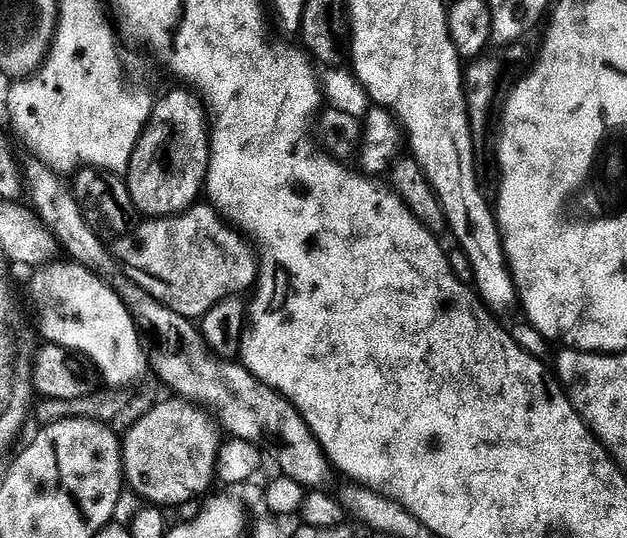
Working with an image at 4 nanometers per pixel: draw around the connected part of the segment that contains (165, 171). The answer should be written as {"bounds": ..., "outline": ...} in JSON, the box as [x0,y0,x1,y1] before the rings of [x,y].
{"bounds":[126,89,212,219],"outline":[[[176,89],[153,104],[148,123],[134,147],[134,155],[126,170],[130,199],[134,203],[137,214],[148,219],[172,217],[175,213],[183,213],[185,209],[192,208],[201,200],[208,180],[208,160],[212,158],[210,113],[206,105],[205,109],[203,103],[188,89]]]}

